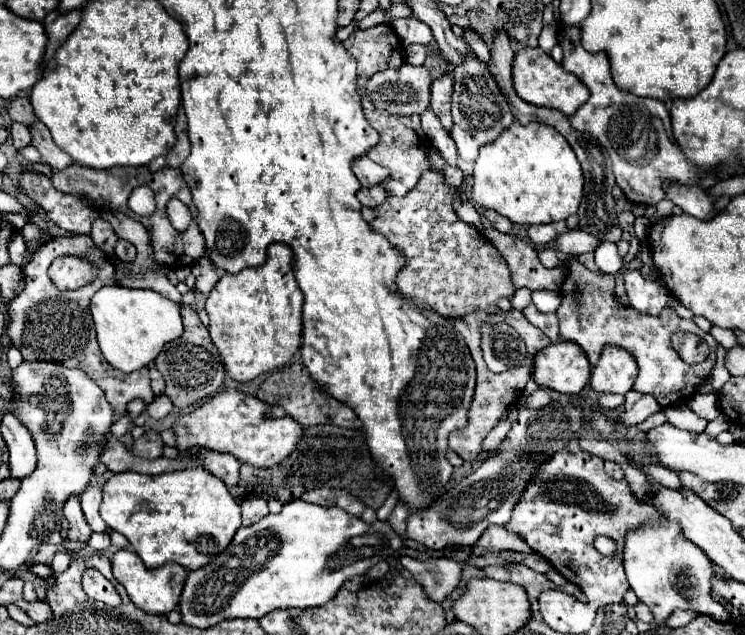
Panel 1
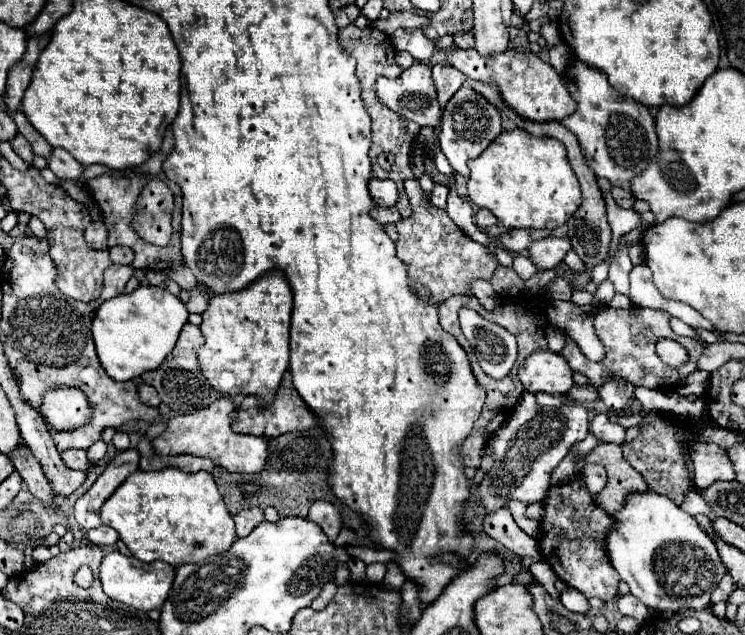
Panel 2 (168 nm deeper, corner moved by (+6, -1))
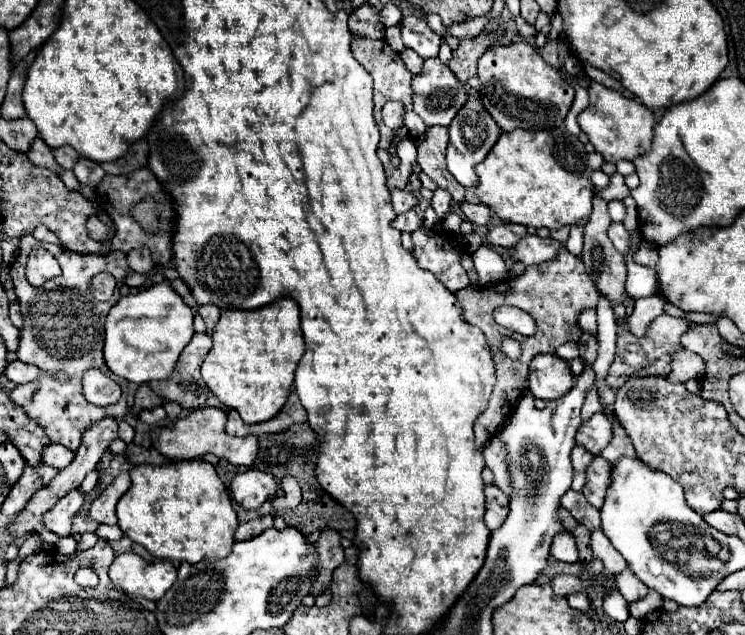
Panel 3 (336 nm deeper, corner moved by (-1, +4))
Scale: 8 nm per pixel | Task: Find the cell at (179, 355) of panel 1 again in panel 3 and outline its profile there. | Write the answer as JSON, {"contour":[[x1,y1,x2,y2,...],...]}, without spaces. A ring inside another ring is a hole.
{"contour":[[195,333,191,343,183,349,175,371,165,381,153,381,149,387,163,399,179,403,183,409,205,407,209,389,201,379,201,363,209,353,213,341,207,333]]}

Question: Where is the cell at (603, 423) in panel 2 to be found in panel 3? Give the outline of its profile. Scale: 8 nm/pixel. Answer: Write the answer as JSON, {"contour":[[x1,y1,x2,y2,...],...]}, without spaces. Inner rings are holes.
{"contour":[[595,413,577,431,577,445,585,447,593,455,599,455,609,445,611,439,613,439,611,423,609,423,609,419,603,413]]}

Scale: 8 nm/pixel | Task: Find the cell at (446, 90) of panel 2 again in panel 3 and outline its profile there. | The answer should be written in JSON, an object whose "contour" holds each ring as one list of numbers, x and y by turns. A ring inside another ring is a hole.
{"contour":[[499,25,499,27,491,29,491,31,485,29,477,37,465,37,465,39,461,39,461,43,453,51,453,57,447,63,447,67,457,75,459,81,467,83,469,77,477,75,477,61,479,61,481,53,485,53,485,49,491,47,503,35,505,35,505,27]]}

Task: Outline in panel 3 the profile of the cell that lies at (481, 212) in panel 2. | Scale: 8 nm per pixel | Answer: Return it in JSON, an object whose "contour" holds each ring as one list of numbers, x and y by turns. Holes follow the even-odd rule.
{"contour":[[461,203,461,211,465,215,465,219,469,219,473,225,487,225,491,209,485,205,473,205,473,203]]}

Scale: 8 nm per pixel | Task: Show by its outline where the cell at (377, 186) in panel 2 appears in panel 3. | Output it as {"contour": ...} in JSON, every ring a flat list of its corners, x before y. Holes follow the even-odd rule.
{"contour":[[395,189,395,191,391,191,391,203,393,203,395,213,397,213,397,215,401,215,401,213,405,213,405,211,413,209,419,201,417,201,417,195,415,195,415,193]]}

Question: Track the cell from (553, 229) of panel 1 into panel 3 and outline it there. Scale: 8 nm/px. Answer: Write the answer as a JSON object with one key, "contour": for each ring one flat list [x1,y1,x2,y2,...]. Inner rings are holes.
{"contour":[[503,223,503,225,497,225,497,227,489,229,485,241,491,247,511,247,525,235,527,235,525,227,513,225,513,223]]}

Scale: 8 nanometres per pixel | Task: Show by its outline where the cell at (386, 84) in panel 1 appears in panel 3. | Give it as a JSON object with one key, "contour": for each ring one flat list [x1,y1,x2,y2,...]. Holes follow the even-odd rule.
{"contour":[[427,59,423,63,421,75,413,77,413,107,415,107,415,113,429,127,433,127,433,125,447,127,453,121,453,117,457,115,457,109,461,109,461,105,465,105,465,99,467,99,467,85,457,81,455,73,439,59]]}

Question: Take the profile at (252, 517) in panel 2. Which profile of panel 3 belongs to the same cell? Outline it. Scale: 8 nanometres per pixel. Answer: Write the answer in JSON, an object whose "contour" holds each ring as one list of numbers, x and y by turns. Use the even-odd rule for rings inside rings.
{"contour":[[271,515,253,519,253,521,247,521,247,523,239,523,237,533,235,533,235,541,253,539,253,537,261,535,265,529,271,529,271,527,273,527,273,517,271,517]]}

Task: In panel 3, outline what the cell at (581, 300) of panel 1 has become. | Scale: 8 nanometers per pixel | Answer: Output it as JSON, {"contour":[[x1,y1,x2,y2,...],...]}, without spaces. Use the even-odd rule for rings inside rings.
{"contour":[[659,315,647,329,645,337,635,337,629,333,627,325,621,325,619,329,619,339,617,339,617,357,609,369,607,375,607,385,611,389,619,389,627,379,631,377,647,377,647,375,669,375,671,371,671,353,681,349,679,337,687,331,685,319,669,317,669,315]]}

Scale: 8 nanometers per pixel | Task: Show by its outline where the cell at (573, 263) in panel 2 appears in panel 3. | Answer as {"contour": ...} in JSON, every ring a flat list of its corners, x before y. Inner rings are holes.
{"contour":[[577,225,571,227,571,235,565,241,565,249,573,255,579,255,583,251,583,229,581,227,577,227]]}

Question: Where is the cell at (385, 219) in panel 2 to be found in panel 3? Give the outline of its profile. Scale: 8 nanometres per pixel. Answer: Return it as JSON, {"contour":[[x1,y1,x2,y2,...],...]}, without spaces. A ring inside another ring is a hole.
{"contour":[[409,211,409,213,403,213,403,215,397,215,397,219,393,221,393,227,397,231,407,231,407,233,413,233,417,229,421,229,421,223,423,219,419,219,419,215,415,211]]}

